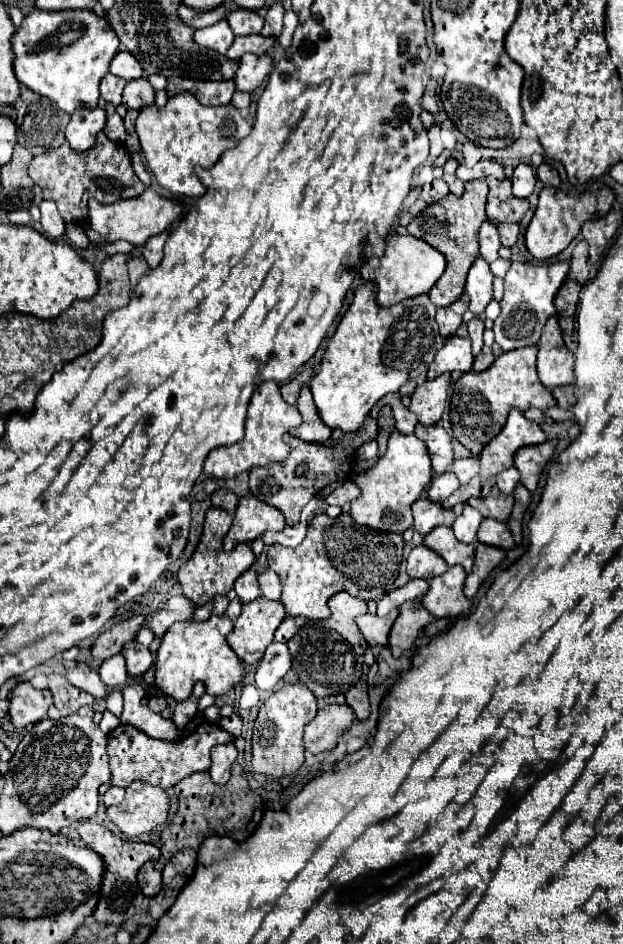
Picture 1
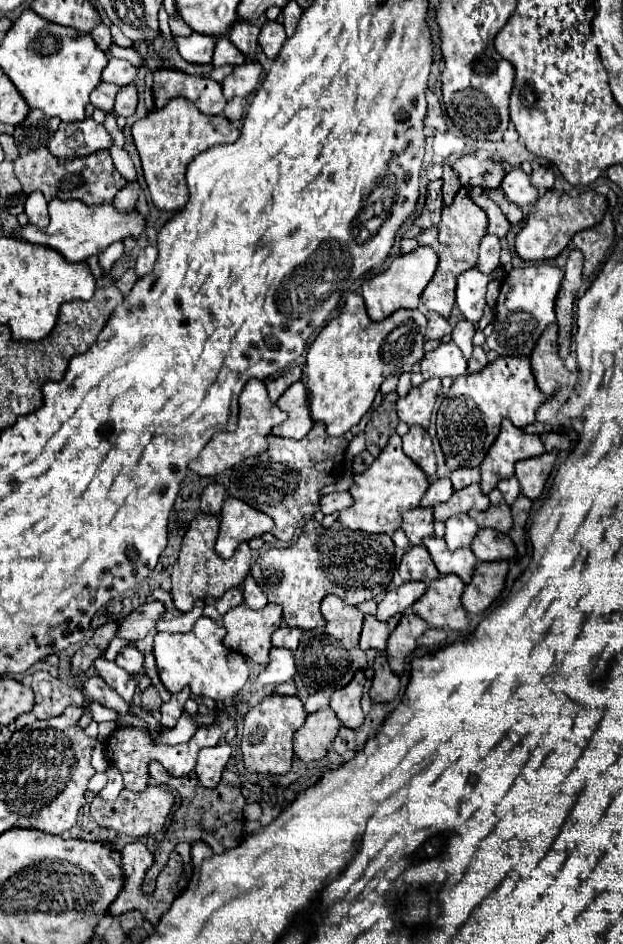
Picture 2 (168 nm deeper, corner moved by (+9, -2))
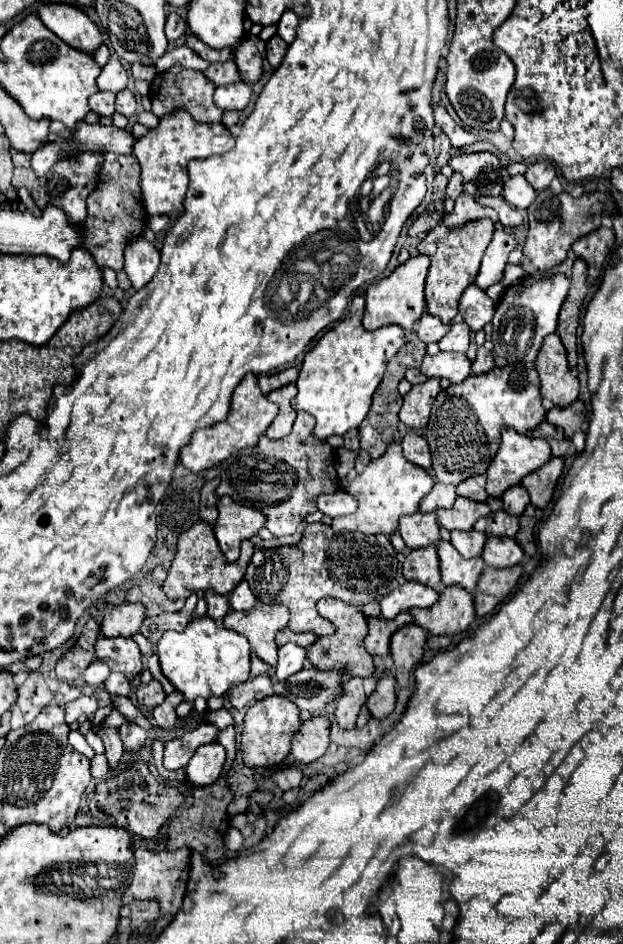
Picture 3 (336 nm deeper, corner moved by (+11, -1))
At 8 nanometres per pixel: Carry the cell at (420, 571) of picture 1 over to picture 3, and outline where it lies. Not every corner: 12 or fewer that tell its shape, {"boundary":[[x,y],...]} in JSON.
{"boundary":[[435,546],[411,550],[403,576],[439,590]]}

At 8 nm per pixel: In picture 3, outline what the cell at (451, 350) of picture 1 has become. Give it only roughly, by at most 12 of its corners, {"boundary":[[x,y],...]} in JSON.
{"boundary":[[465,354],[425,356],[419,368],[427,378],[463,382],[471,374]]}

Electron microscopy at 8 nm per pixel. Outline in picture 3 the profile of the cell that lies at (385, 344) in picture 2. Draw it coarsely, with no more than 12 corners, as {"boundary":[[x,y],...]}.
{"boundary":[[365,298],[305,354],[293,408],[329,438],[359,428],[397,324],[365,330]]}

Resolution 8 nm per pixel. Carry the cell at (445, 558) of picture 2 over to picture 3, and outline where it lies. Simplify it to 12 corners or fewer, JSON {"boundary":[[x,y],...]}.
{"boundary":[[437,542],[441,580],[475,590],[483,558],[465,560],[449,542]]}

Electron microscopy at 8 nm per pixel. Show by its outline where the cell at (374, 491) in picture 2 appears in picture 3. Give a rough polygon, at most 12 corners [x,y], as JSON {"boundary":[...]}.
{"boundary":[[389,444],[347,486],[359,506],[335,532],[385,534],[433,480]]}

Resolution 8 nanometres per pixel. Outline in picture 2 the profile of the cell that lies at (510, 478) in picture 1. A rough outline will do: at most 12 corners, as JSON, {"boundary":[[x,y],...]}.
{"boundary":[[517,477],[499,481],[497,489],[509,505],[521,495]]}

